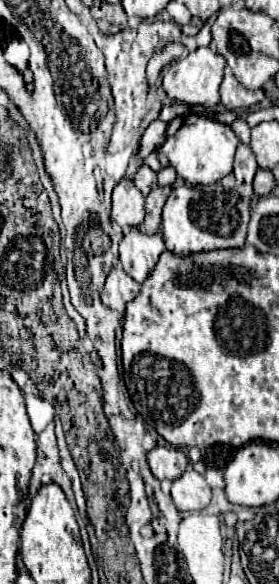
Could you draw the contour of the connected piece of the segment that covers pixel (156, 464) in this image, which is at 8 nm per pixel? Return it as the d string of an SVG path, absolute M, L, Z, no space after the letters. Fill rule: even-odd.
M155 446L153 450L147 452L147 462L149 462L151 472L153 472L155 478L175 480L185 472L185 468L189 464L189 458L181 448Z

